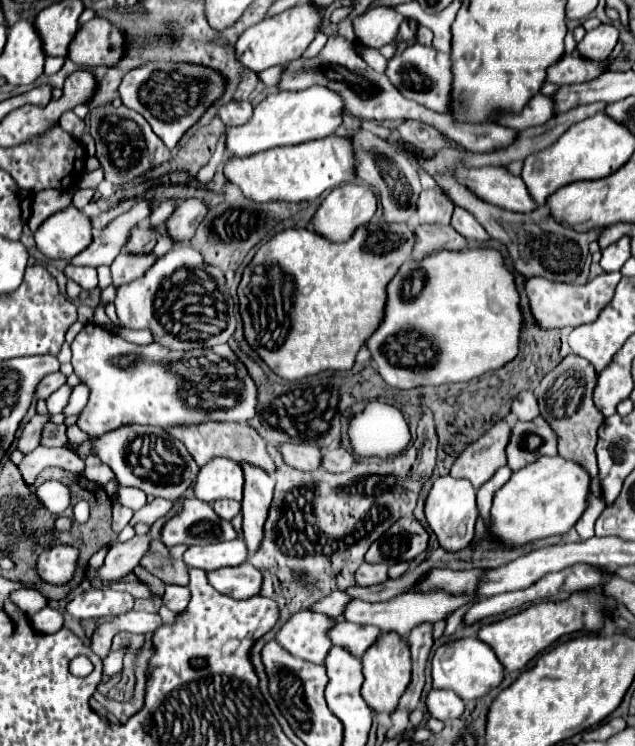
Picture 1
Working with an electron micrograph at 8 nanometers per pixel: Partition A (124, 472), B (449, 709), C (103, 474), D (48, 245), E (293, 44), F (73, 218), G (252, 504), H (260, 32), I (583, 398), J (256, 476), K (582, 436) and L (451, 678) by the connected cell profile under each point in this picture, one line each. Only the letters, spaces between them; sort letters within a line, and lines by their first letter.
A
B
C
D F
E H
G J
I K
L

